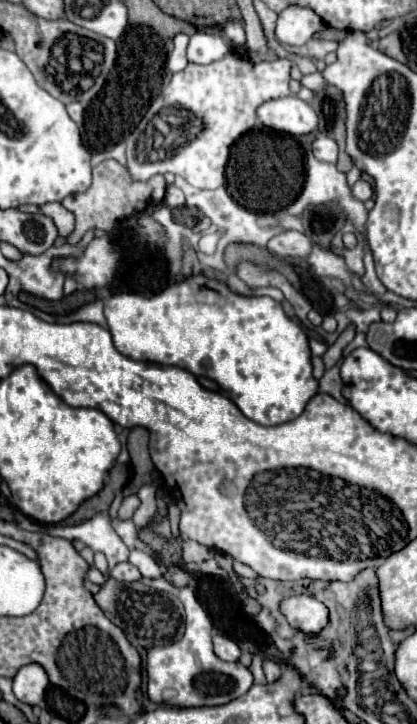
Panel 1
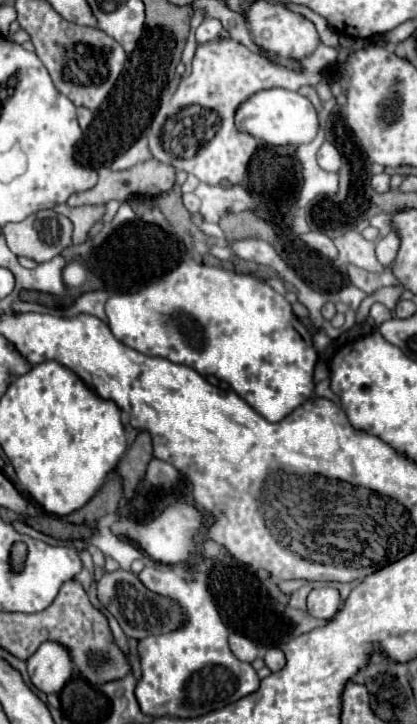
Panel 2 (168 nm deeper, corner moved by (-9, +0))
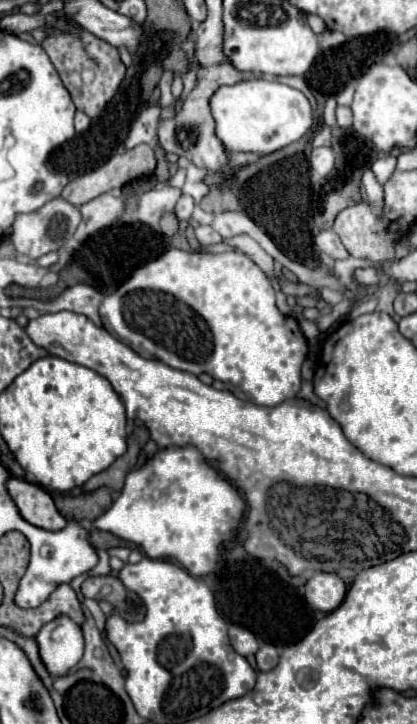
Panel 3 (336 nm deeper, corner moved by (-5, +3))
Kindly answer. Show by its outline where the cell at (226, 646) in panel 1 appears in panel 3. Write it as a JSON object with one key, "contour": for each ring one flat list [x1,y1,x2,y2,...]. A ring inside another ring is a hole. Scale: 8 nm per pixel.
{"contour":[[237,625,229,627,229,641,231,641,231,647,239,655,251,655,251,653,255,653,259,649,255,635,251,631,243,629,243,627,237,627]]}

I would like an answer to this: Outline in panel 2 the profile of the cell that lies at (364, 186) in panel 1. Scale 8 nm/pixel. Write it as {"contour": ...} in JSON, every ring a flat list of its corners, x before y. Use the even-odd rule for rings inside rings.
{"contour":[[381,172,381,174,375,174,371,178,371,186,377,190,377,192,387,192,389,190,389,182,391,182,391,176,387,172]]}

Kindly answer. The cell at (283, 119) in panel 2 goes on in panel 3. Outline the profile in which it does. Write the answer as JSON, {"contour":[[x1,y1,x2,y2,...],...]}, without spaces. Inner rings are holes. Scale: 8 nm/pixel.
{"contour":[[247,79,219,87,211,97,211,113,217,123,217,137,229,153,273,153,297,143,313,125,313,109,307,97,289,85,267,79]]}

